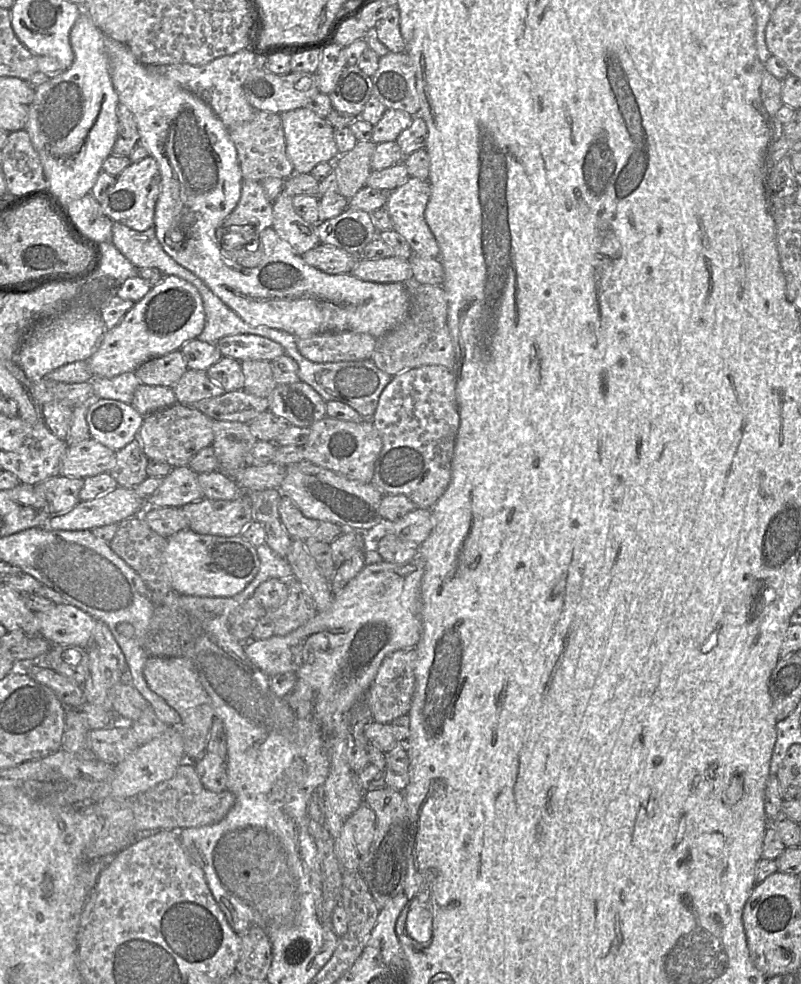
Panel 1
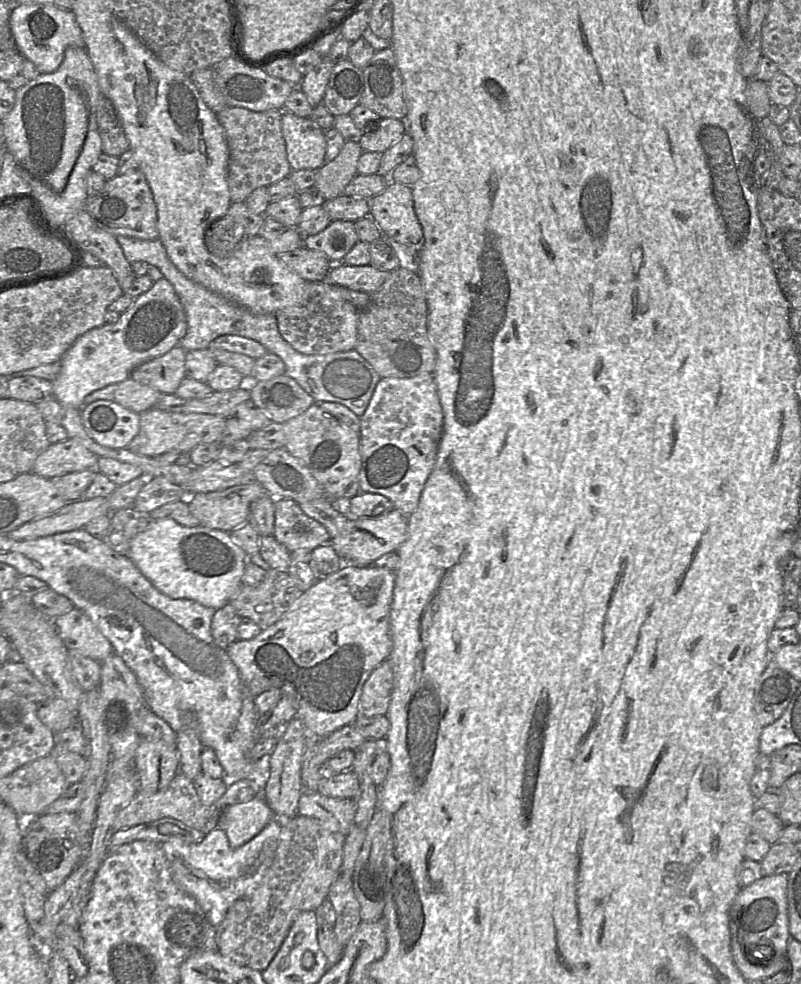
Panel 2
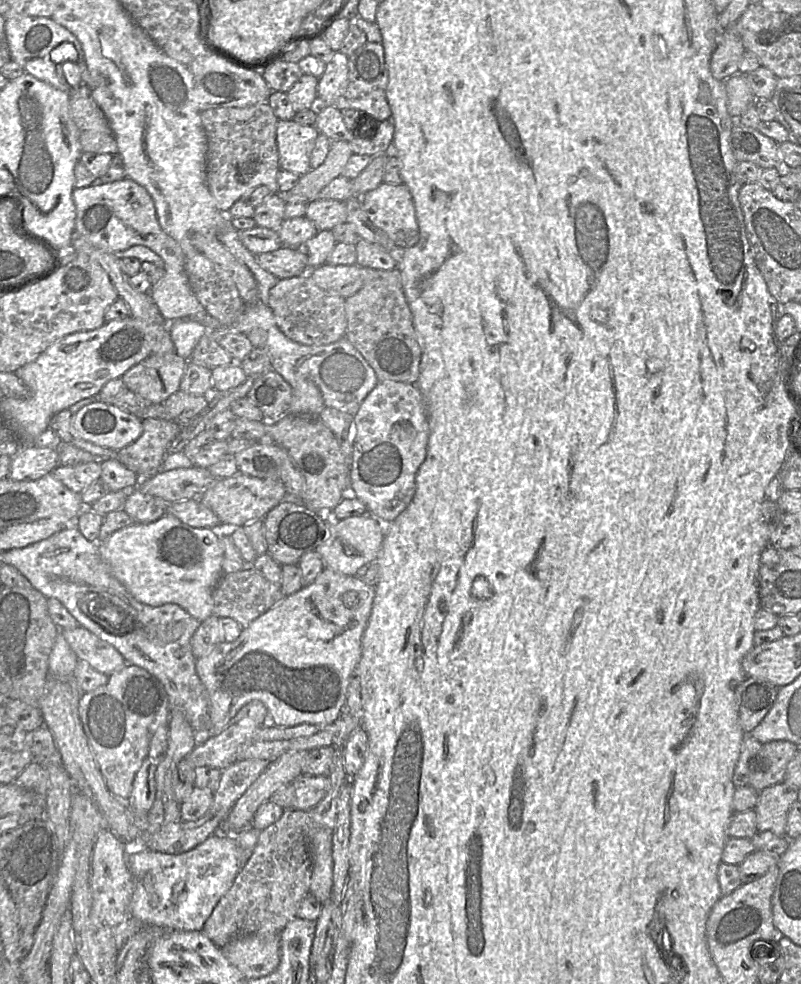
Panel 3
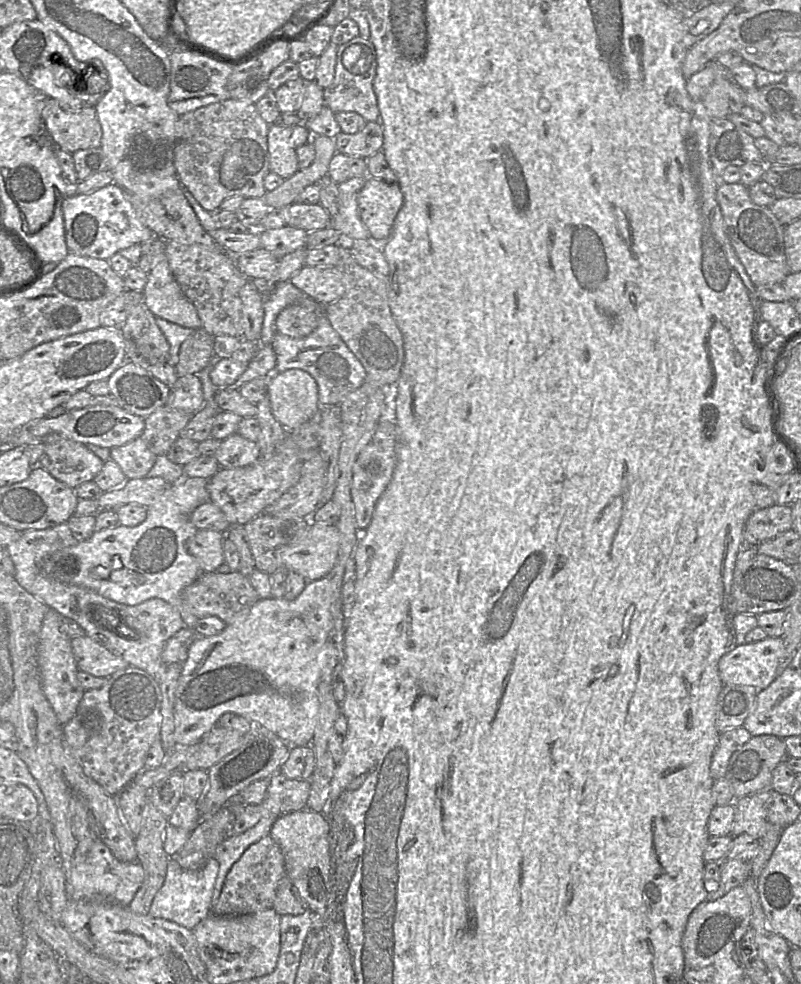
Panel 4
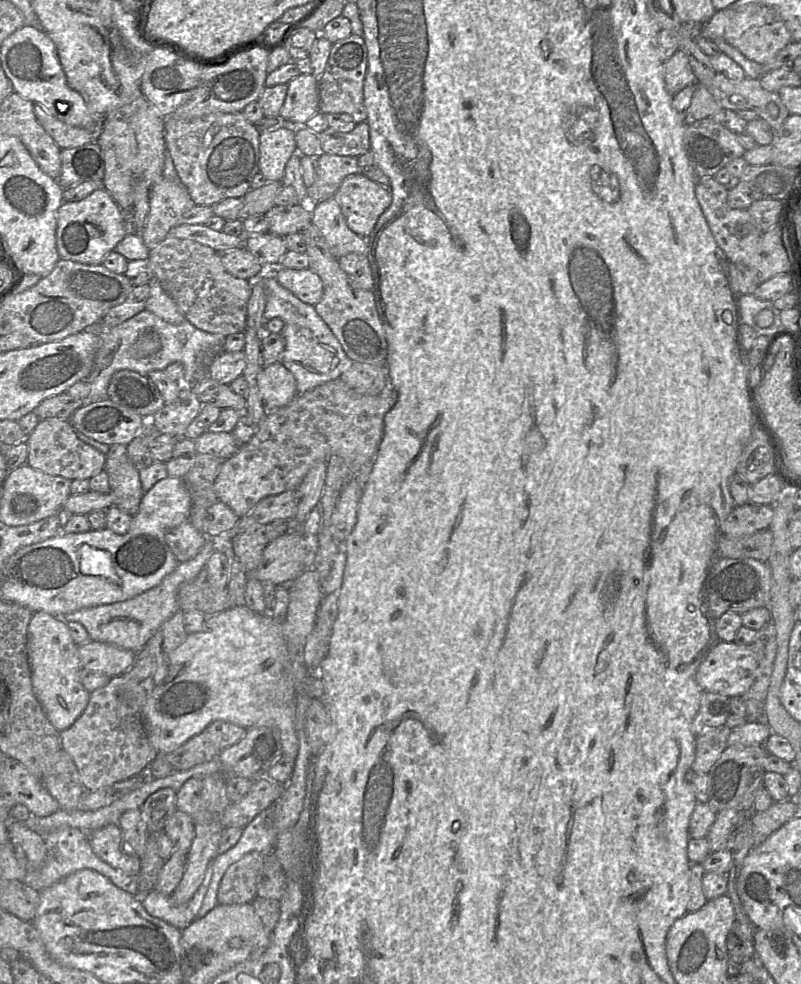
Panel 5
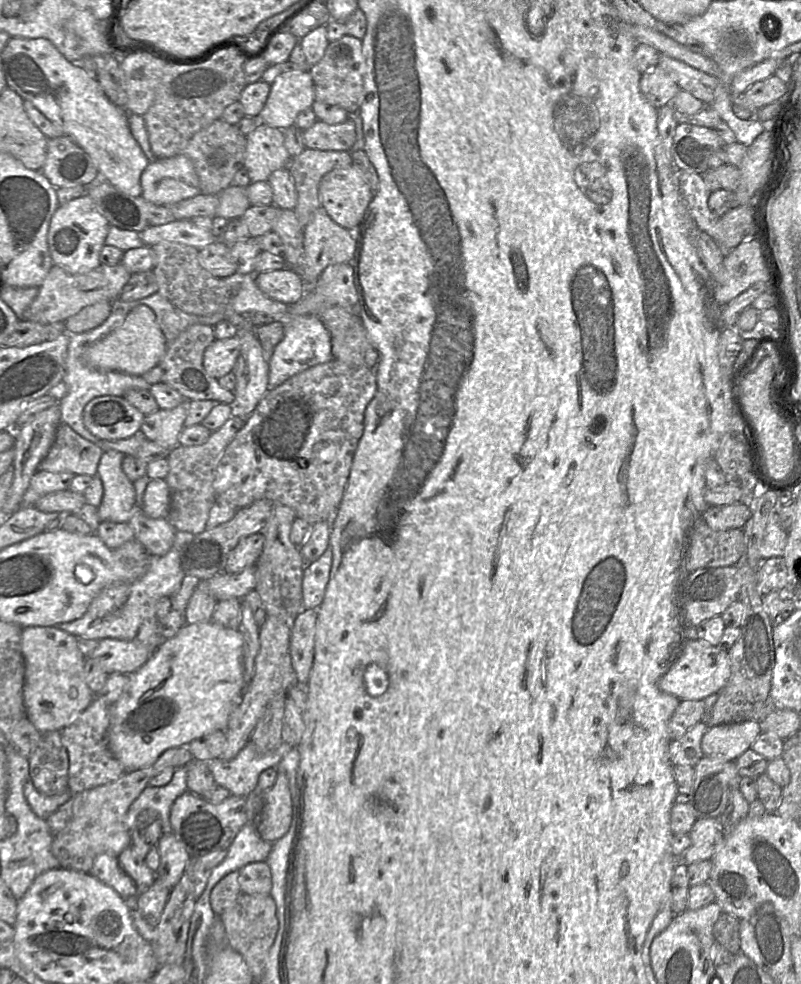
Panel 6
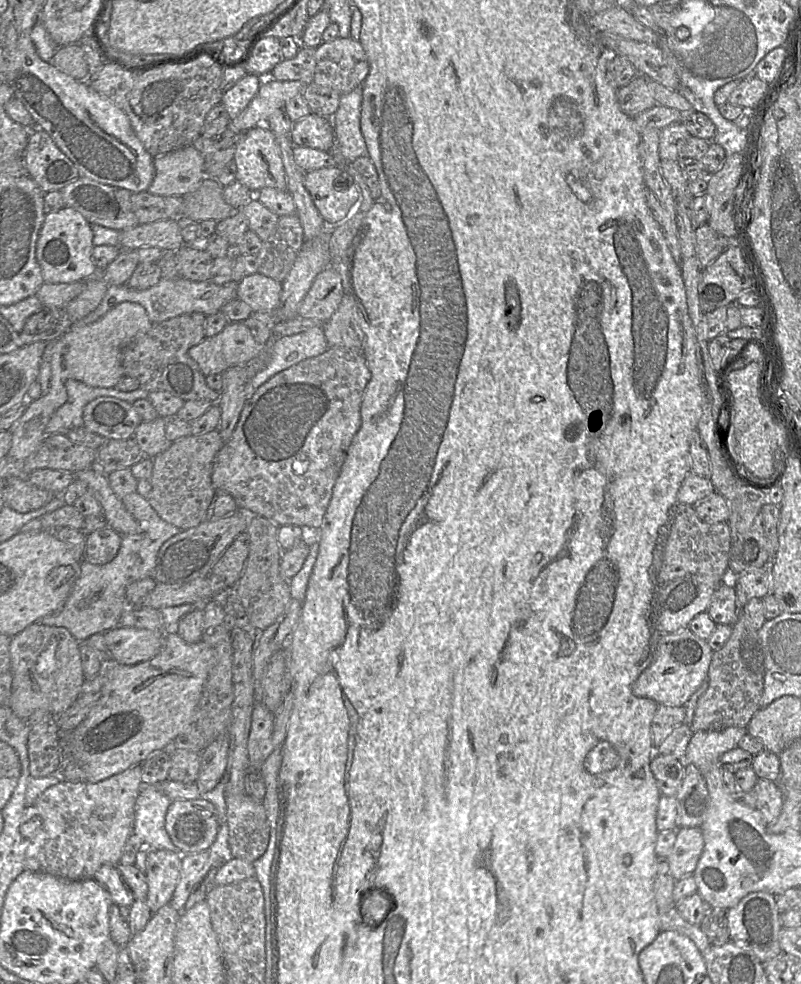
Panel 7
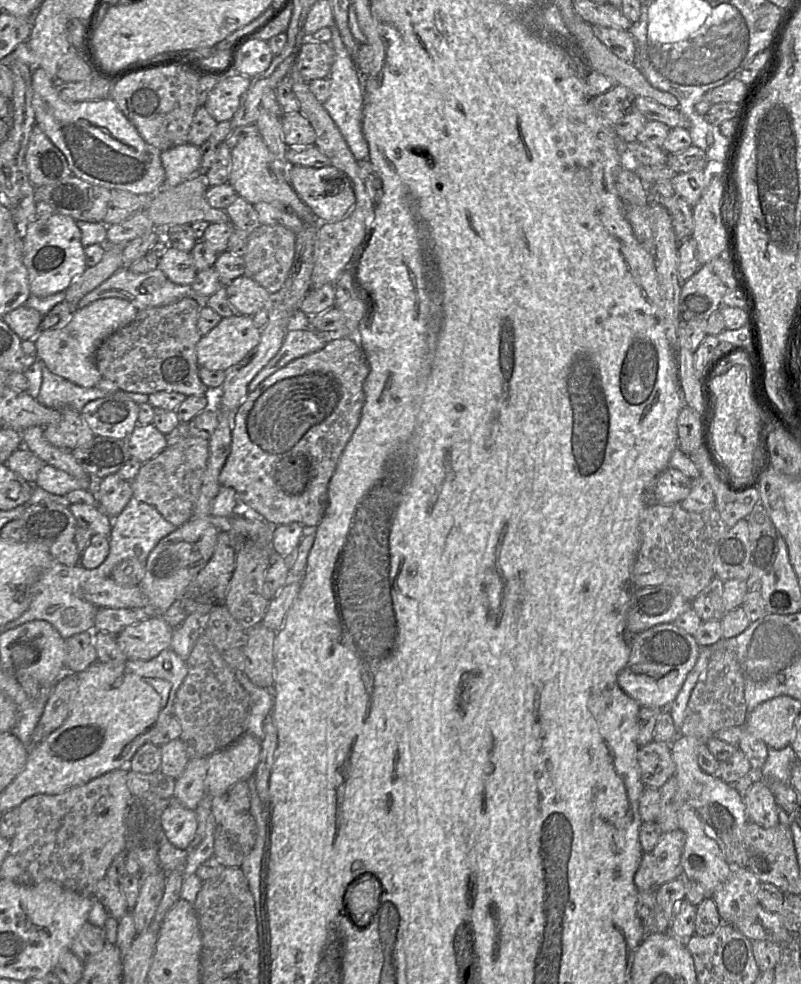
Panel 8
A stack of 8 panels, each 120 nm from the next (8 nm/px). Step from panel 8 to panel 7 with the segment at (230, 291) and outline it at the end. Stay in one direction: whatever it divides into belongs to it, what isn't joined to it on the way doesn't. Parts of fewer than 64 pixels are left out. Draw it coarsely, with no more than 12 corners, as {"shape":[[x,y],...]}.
{"shape":[[259,273],[237,283],[254,313],[275,312],[282,283]]}

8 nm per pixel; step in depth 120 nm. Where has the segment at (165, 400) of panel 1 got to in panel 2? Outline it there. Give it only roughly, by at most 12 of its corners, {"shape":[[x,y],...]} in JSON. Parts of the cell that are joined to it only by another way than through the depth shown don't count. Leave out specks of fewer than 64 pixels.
{"shape":[[131,378],[117,384],[114,401],[141,414],[162,394]]}

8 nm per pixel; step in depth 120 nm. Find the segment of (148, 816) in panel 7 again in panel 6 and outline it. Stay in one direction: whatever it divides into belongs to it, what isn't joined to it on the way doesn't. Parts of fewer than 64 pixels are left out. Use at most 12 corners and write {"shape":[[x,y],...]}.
{"shape":[[176,769],[165,786],[143,790],[129,807],[132,830],[141,812],[154,810],[163,833],[172,831],[170,811],[187,791],[187,769]]}

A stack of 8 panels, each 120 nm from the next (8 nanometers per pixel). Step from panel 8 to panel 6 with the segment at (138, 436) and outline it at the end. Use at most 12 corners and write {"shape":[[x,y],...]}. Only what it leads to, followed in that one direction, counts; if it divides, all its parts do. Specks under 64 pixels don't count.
{"shape":[[189,401],[146,415],[140,432],[166,449],[179,445],[178,437]]}

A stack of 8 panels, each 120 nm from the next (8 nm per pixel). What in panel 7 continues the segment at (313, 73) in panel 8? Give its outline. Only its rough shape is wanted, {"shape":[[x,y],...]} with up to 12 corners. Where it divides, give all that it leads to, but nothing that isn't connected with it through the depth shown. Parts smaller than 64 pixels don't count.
{"shape":[[301,47],[282,59],[268,78],[312,82],[316,48]]}

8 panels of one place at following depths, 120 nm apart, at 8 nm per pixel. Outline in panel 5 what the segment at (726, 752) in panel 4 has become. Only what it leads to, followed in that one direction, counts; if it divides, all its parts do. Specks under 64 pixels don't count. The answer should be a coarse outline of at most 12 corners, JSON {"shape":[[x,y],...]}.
{"shape":[[731,729],[696,736],[691,771],[706,775],[729,747]]}

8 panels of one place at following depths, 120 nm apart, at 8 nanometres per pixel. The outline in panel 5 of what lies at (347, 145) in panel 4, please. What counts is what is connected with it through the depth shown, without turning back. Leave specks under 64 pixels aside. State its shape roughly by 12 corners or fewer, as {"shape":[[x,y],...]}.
{"shape":[[370,128],[318,133],[323,153],[359,157],[371,149]]}

